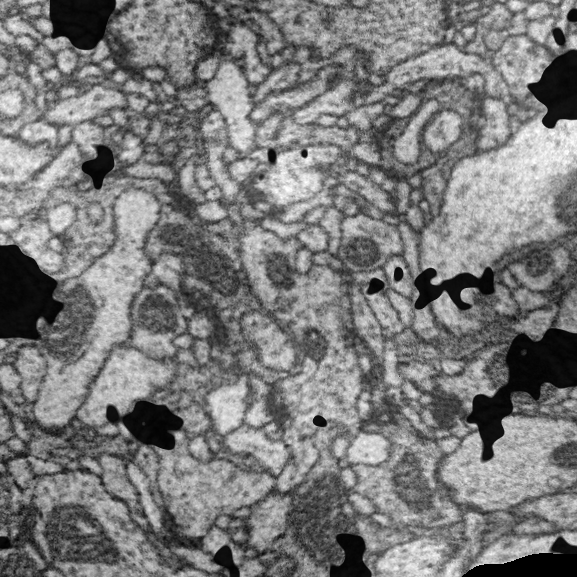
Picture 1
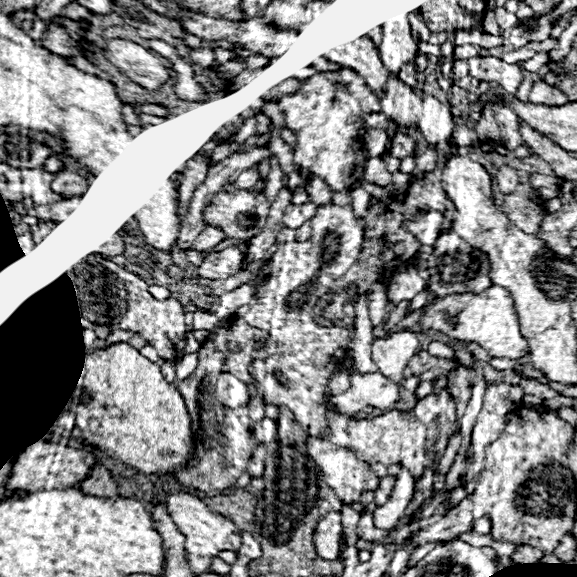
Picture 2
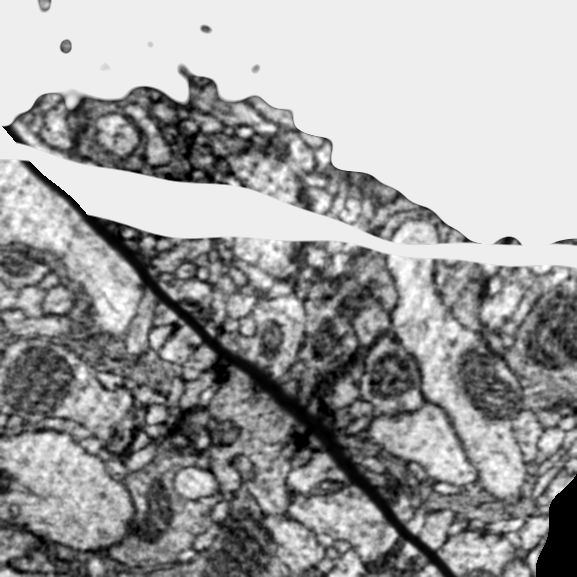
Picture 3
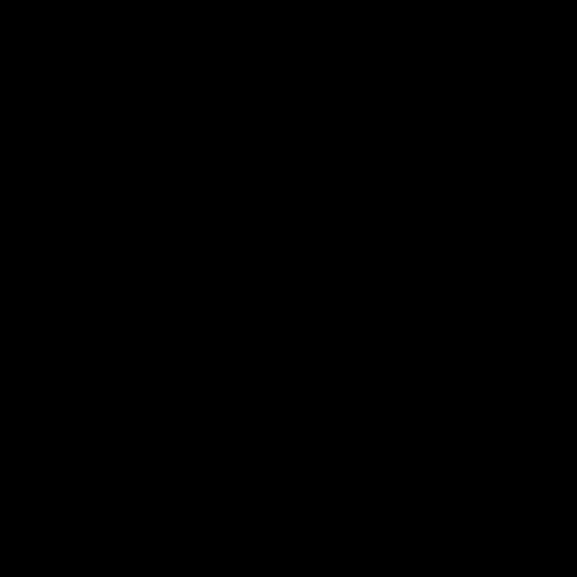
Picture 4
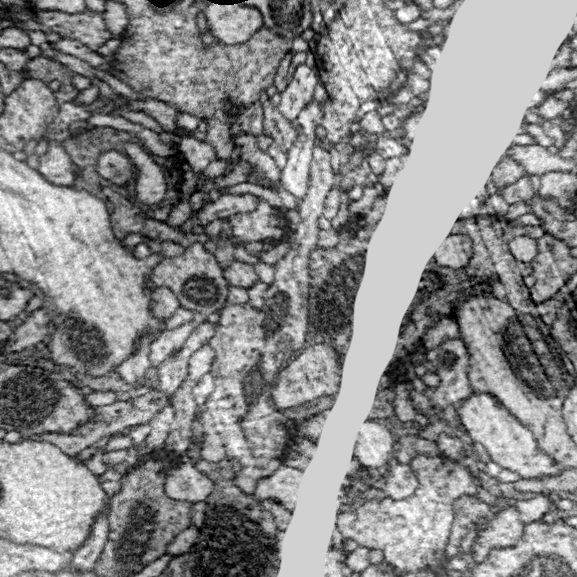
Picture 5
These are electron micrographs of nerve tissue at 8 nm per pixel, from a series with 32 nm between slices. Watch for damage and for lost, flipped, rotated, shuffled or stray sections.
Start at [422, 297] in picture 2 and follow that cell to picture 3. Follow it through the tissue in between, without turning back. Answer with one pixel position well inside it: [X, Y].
[359, 409]

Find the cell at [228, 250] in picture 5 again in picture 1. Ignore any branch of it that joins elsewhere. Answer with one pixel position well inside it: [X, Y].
[330, 222]

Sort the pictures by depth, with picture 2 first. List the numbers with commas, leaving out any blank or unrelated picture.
2, 3, 1, 5

